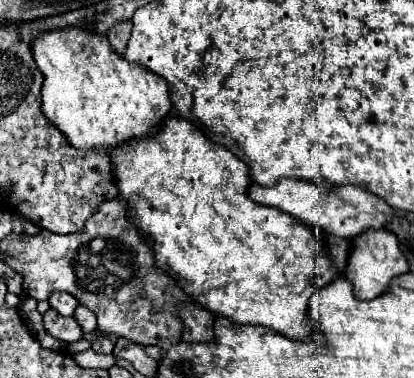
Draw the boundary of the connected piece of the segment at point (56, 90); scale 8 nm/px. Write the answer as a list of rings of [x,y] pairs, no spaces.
[[[82,27],[50,29],[32,37],[32,57],[38,69],[44,73],[42,111],[74,147],[114,147],[132,137],[150,135],[156,125],[172,111],[168,83],[146,67],[122,59],[122,55],[118,55],[112,45],[108,45],[106,35]]]

